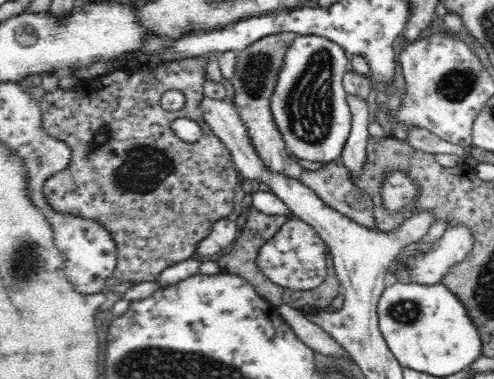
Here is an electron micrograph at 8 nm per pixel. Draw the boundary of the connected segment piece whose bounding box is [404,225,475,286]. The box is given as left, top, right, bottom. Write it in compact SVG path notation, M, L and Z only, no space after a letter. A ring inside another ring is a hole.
M464 225L446 230L431 250L404 264L404 282L421 286L441 283L444 274L464 260L474 242L472 232Z

